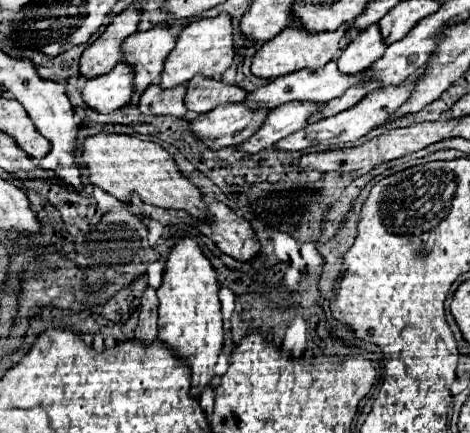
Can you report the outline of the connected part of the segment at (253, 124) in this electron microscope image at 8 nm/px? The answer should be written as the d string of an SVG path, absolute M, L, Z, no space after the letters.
M229 103L225 107L217 107L205 115L191 117L189 131L205 143L205 147L217 151L221 147L239 145L249 135L261 127L261 123L267 117L267 109L249 111L243 103Z

